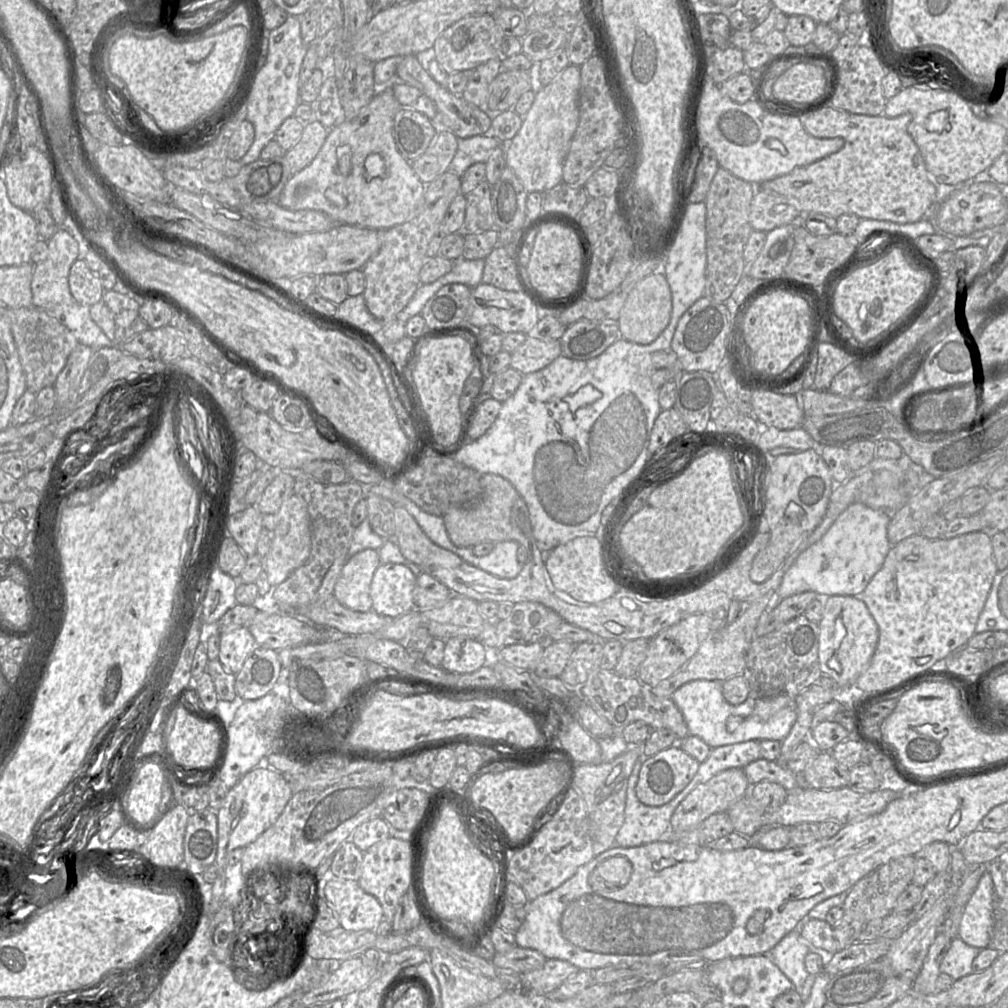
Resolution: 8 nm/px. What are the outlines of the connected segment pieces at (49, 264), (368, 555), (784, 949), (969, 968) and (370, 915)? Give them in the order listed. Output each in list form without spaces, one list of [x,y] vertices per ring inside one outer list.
[[[58,228],[47,243],[46,259],[34,265],[31,282],[32,305],[56,318],[71,331],[79,343],[89,346],[93,350],[115,346],[92,320],[90,306],[78,303],[70,292],[69,273],[72,264],[81,257],[81,245],[65,228]]]
[[[364,549],[350,557],[335,584],[334,597],[350,610],[372,610],[370,587],[380,564],[378,550],[375,549]]]
[[[798,929],[786,934],[768,953],[765,953],[779,967],[779,969],[791,980],[794,989],[800,994],[800,989],[809,976],[805,967],[805,957],[811,952],[810,944],[802,939]]]
[[[960,937],[952,940],[951,946],[941,964],[941,973],[950,975],[958,980],[973,973],[973,961],[981,949],[966,944]]]
[[[328,876],[324,894],[345,930],[375,930],[383,919],[381,904],[365,892],[358,881]]]

